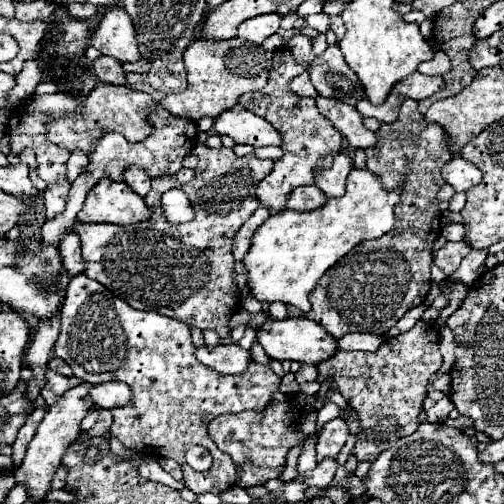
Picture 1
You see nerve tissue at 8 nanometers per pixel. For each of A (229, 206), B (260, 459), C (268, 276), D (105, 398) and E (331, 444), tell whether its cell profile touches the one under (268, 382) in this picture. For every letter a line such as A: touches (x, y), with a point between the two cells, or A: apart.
A: touches (133, 306)
B: touches (218, 447)
C: apart
D: touches (123, 383)
E: apart

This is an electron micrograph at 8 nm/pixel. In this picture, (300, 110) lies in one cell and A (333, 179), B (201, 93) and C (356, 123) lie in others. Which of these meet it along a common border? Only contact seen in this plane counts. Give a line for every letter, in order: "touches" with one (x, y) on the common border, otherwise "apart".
A: touches (323, 167)
B: touches (249, 92)
C: touches (328, 120)

